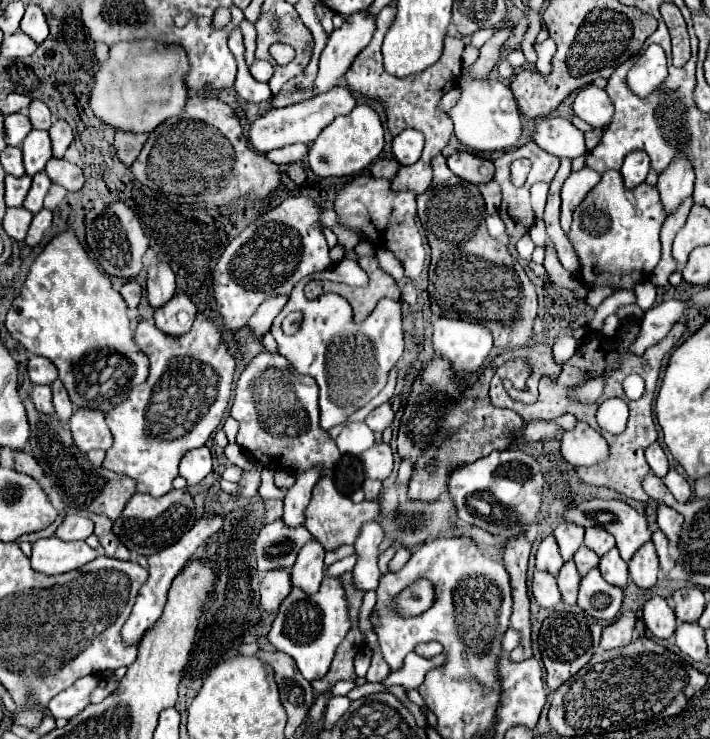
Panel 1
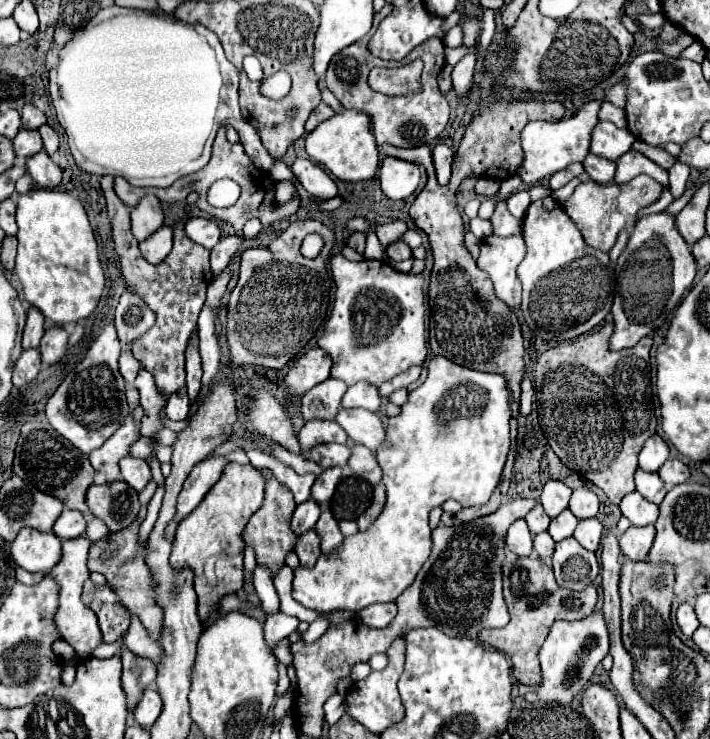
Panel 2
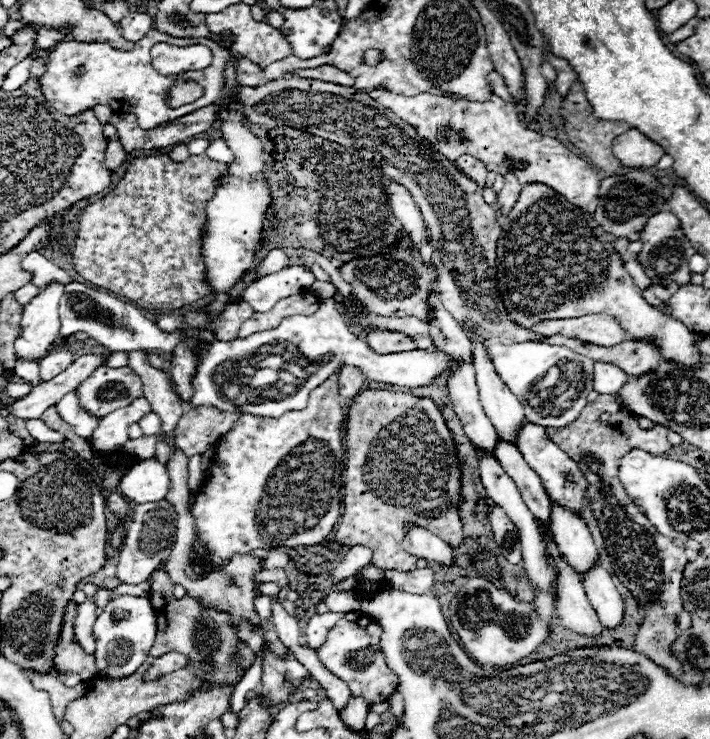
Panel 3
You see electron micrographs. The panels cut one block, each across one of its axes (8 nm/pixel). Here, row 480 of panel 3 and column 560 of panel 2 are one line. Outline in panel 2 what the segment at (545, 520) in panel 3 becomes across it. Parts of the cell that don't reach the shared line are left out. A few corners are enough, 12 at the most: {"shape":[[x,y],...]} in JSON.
{"shape":[[564,510],[552,520],[548,534],[556,542],[574,534],[576,516]]}

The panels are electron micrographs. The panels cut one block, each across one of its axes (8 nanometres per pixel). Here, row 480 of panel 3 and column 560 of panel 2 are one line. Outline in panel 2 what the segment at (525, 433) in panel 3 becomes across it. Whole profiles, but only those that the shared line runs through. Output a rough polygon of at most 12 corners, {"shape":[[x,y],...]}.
{"shape":[[574,538],[556,544],[558,586],[586,588],[600,572],[596,554]]}

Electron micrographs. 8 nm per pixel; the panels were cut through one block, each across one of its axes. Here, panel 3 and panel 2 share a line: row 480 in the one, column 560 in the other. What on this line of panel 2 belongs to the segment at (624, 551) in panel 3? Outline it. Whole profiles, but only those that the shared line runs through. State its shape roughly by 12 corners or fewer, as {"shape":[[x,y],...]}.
{"shape":[[538,558],[504,566],[508,626],[480,640],[514,678],[540,684],[538,650],[556,620],[582,620],[596,588],[560,588]]}

